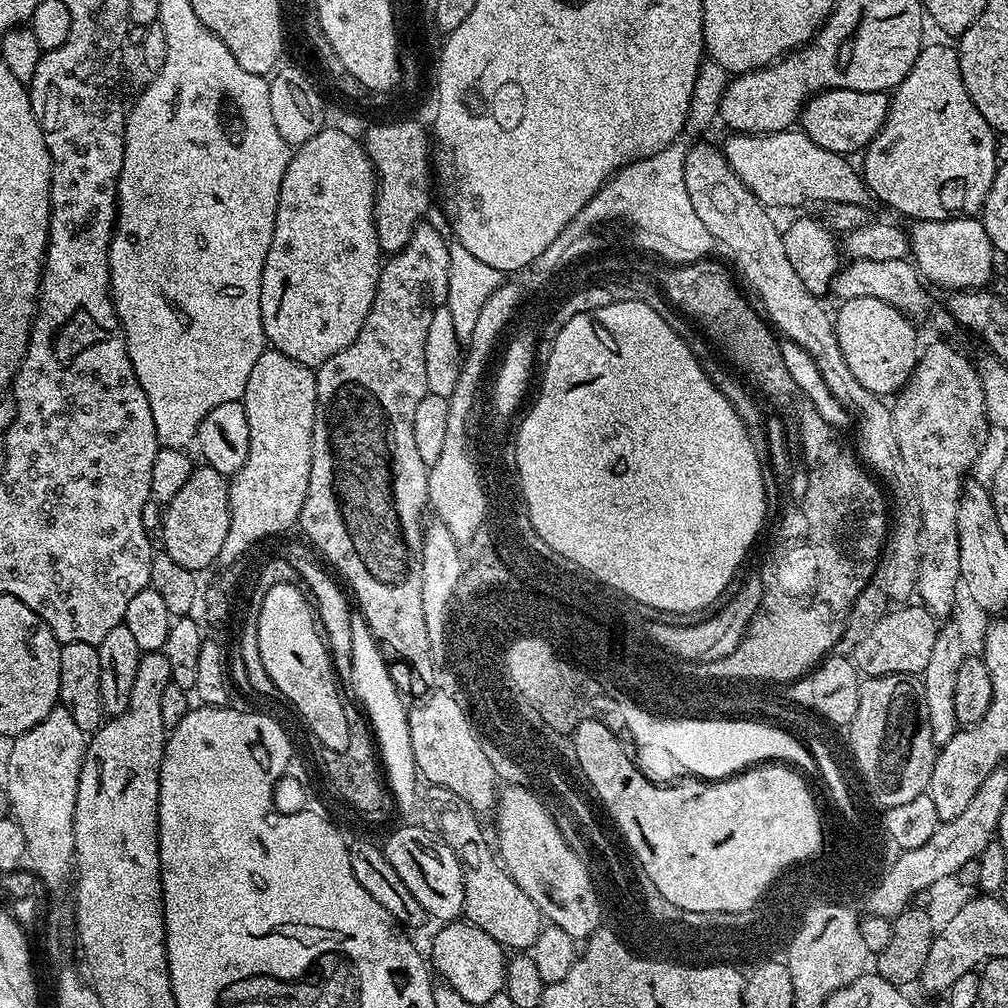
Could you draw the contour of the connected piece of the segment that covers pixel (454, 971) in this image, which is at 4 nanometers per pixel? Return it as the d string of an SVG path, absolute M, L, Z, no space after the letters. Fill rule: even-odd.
M448 922L437 928L440 929L432 940L430 968L439 979L440 976L444 979L441 981L447 987L458 990L466 1002L474 1002L477 1006L483 1006L494 994L505 991L506 949L494 942L486 930L478 930L478 926L467 922Z

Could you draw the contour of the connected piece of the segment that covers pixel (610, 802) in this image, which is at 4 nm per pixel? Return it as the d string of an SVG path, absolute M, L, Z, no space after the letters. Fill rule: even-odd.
M584 724L580 728L580 741L578 746L578 758L581 763L581 770L585 772L585 777L590 778L590 782L598 789L598 795L604 796L606 801L606 810L614 813L615 820L620 820L622 825L622 834L628 835L630 846L638 854L638 862L654 882L658 894L662 894L674 906L678 906L687 912L708 912L724 911L726 908L745 908L751 900L756 900L756 892L761 892L764 884L770 886L773 874L778 874L779 868L785 868L788 860L797 860L803 858L804 852L813 852L818 850L818 830L814 822L814 814L811 813L810 800L804 793L804 789L799 787L793 779L786 777L784 772L760 772L750 770L749 776L744 776L744 780L736 780L732 784L725 784L723 780L717 781L712 788L700 784L684 784L681 787L675 787L674 790L658 789L647 784L646 779L641 779L640 775L628 763L626 757L622 754L622 749L618 746L614 734L602 730L601 724Z

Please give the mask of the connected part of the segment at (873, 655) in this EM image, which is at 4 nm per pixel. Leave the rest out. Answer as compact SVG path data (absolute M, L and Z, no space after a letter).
M901 607L900 616L884 615L869 630L866 638L863 638L862 642L858 642L850 656L861 677L893 675L912 678L926 670L926 665L930 662L930 653L934 651L938 620L927 608L912 607Z

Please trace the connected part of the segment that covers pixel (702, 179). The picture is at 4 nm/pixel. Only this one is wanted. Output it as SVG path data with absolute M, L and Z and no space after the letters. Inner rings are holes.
M712 144L691 145L684 159L684 173L686 194L690 194L690 202L694 205L694 211L698 213L698 219L706 225L706 230L710 230L713 241L719 247L721 244L732 255L732 260L736 263L737 270L744 275L745 282L756 291L763 315L771 323L776 322L775 327L787 341L802 347L813 358L816 368L834 395L837 392L840 392L840 396L844 396L844 392L856 392L858 378L855 378L850 366L846 364L845 355L842 354L842 348L838 343L835 321L831 313L828 314L820 304L821 299L806 290L806 286L795 273L794 266L786 255L783 233L772 221L773 213L744 185L742 178L731 168L723 151L717 146L715 148Z

